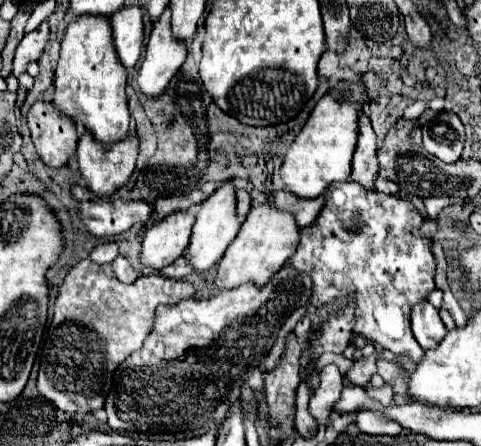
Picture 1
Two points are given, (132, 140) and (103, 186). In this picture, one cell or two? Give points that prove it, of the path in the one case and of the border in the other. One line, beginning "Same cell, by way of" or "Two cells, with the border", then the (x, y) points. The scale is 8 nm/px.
Same cell, by way of (118, 175)

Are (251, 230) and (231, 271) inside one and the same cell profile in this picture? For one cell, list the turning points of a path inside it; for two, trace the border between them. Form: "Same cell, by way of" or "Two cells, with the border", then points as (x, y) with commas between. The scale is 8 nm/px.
Same cell, by way of (244, 253)

